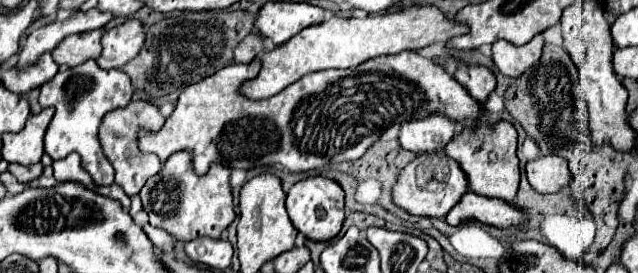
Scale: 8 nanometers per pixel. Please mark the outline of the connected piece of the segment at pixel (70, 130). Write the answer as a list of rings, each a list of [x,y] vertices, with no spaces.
[[[88,60],[76,68],[60,70],[50,82],[46,82],[40,90],[40,104],[54,106],[56,114],[44,136],[44,152],[52,160],[62,160],[70,152],[80,154],[82,168],[90,174],[96,186],[114,184],[114,168],[102,152],[102,144],[98,140],[98,128],[102,118],[116,110],[126,108],[132,100],[132,84],[130,78],[122,70],[100,70],[94,60]]]

